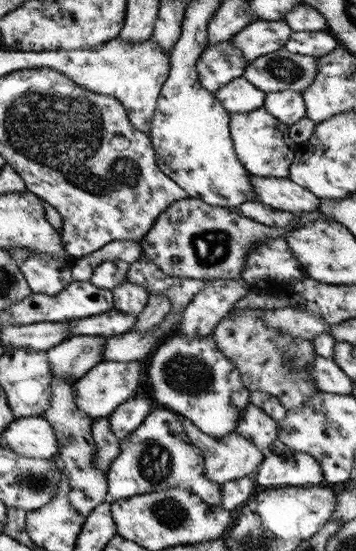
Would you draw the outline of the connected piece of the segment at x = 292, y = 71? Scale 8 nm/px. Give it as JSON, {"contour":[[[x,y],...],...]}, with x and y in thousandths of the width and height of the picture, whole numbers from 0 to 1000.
{"contour":[[[792,85],[688,116],[677,138],[742,171],[770,165],[848,169],[874,152],[888,127],[888,105],[815,96]]]}

